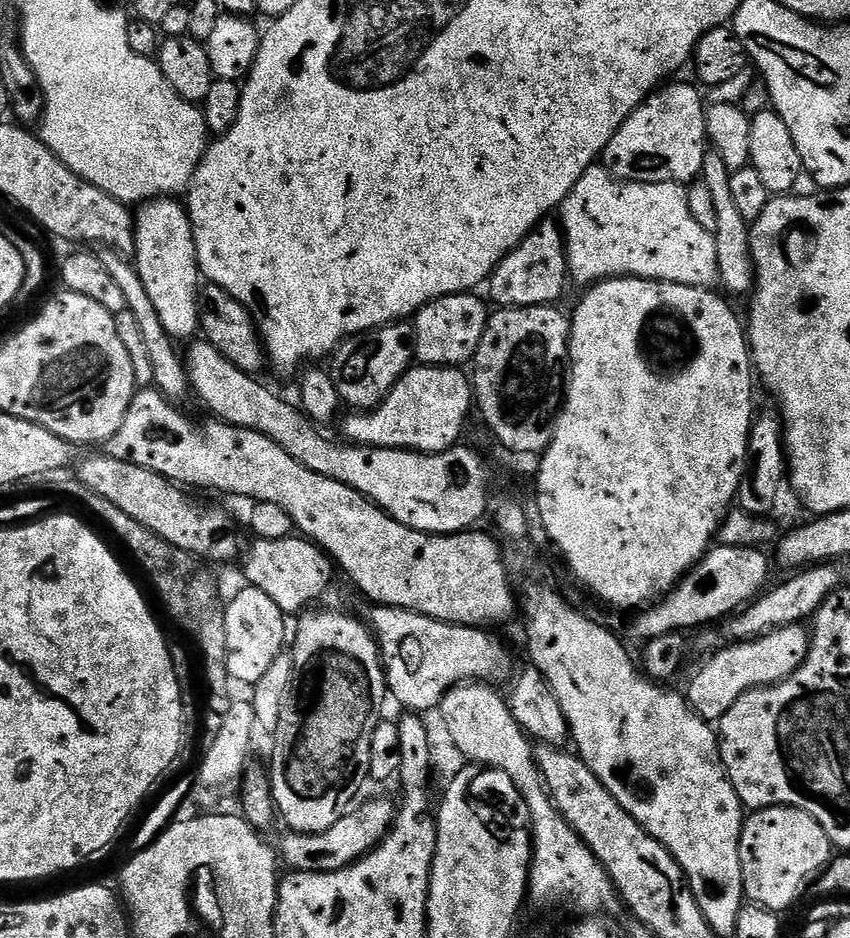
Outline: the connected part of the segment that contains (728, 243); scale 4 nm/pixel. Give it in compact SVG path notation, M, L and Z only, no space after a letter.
M708 150L704 153L704 171L702 182L714 197L714 210L718 210L718 230L715 232L716 249L718 250L718 274L720 284L725 293L733 292L736 296L747 297L754 287L756 270L752 267L750 254L750 224L742 218L742 214L734 206L734 198L730 195L730 178L726 162L718 158L718 154Z

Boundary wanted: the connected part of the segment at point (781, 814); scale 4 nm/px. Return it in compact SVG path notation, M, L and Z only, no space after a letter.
M762 808L753 811L745 819L744 829L740 832L740 861L744 879L744 895L751 903L771 912L784 914L784 911L803 894L809 891L815 877L828 867L834 856L834 845L831 838L818 826L810 814L797 808Z

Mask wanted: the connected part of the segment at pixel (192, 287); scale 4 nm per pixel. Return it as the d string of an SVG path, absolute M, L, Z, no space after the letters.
M176 198L145 200L135 209L134 219L134 263L136 272L146 286L146 294L150 294L150 302L154 302L154 310L158 310L162 326L166 326L166 334L177 342L191 341L200 332L196 299L200 296L202 273L196 257L196 243L188 209Z

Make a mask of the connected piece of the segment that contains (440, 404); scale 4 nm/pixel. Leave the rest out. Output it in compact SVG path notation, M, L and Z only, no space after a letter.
M413 366L390 390L382 403L371 410L348 414L344 420L344 432L354 444L368 444L372 448L407 448L414 452L444 452L457 443L464 432L468 411L474 408L474 393L469 377L456 366Z

